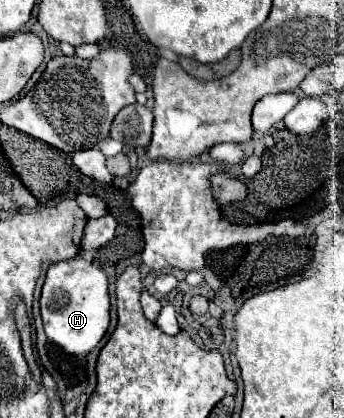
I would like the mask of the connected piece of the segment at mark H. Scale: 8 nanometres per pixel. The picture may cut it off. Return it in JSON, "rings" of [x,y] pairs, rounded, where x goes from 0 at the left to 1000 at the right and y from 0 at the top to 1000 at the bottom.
{"rings":[[[230,608],[142,636],[119,699],[119,756],[137,809],[189,842],[253,852],[317,785],[317,737],[317,665],[299,641],[241,622]]]}

